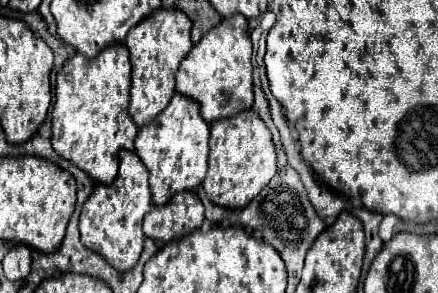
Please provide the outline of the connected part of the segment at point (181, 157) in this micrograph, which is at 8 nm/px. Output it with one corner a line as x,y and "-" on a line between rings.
175,92
169,106
153,122
139,128
135,152
149,170
151,196
157,206
169,202
169,198
181,190
199,188
207,172
207,142
209,124
201,118
201,106
179,92

